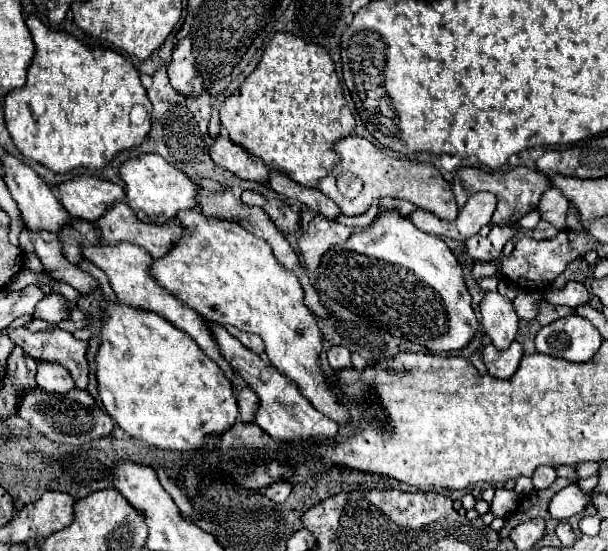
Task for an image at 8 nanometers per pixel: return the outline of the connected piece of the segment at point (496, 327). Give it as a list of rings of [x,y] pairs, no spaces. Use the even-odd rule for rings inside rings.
[[[488,292],[480,308],[484,332],[492,338],[498,350],[508,348],[518,332],[518,314],[514,304],[498,292]]]

